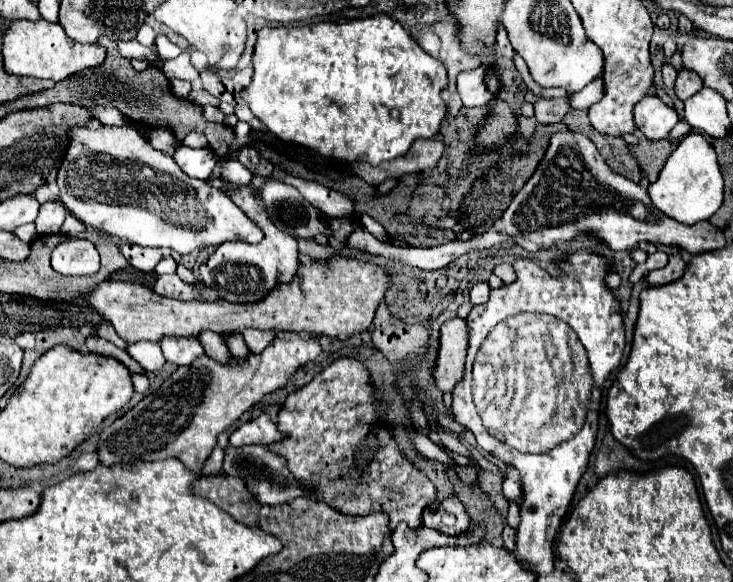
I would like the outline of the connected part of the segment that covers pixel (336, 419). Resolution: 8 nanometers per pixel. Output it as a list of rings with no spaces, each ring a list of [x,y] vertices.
[[[340,358],[308,386],[292,392],[278,412],[278,430],[288,434],[288,440],[284,438],[280,442],[280,456],[286,460],[286,468],[312,498],[352,516],[384,512],[390,518],[390,530],[394,530],[398,522],[406,522],[410,528],[422,526],[422,512],[434,504],[436,488],[422,472],[404,460],[394,438],[378,424],[376,402],[368,384],[368,370],[358,360]]]

